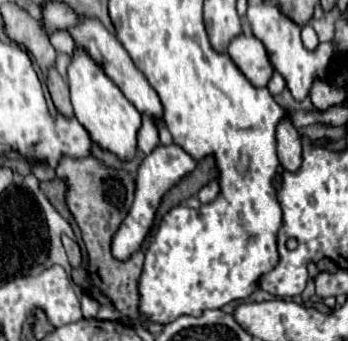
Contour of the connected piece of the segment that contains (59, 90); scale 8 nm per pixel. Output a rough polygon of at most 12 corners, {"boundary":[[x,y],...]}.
{"boundary":[[55,67],[47,71],[47,89],[57,111],[73,117],[69,85]]}

